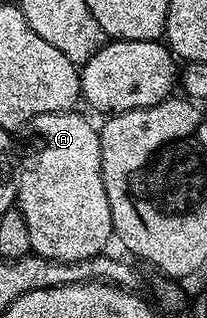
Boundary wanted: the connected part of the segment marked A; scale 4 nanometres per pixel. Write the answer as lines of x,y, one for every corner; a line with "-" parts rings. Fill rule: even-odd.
77,111
53,112
52,114
40,114
32,118
30,123
24,129
26,137
20,140
20,164
21,171
18,174
18,199
16,206
24,214
24,222
28,222
28,238
32,238
31,253
44,258
52,258
61,264
71,264
87,260
93,256
101,256
107,251
106,243
112,240
114,236
114,227
112,226
112,210
108,206
108,194
104,190
104,178
102,177
102,155
100,154
100,142
102,137
97,127
93,128
82,116
77,116

